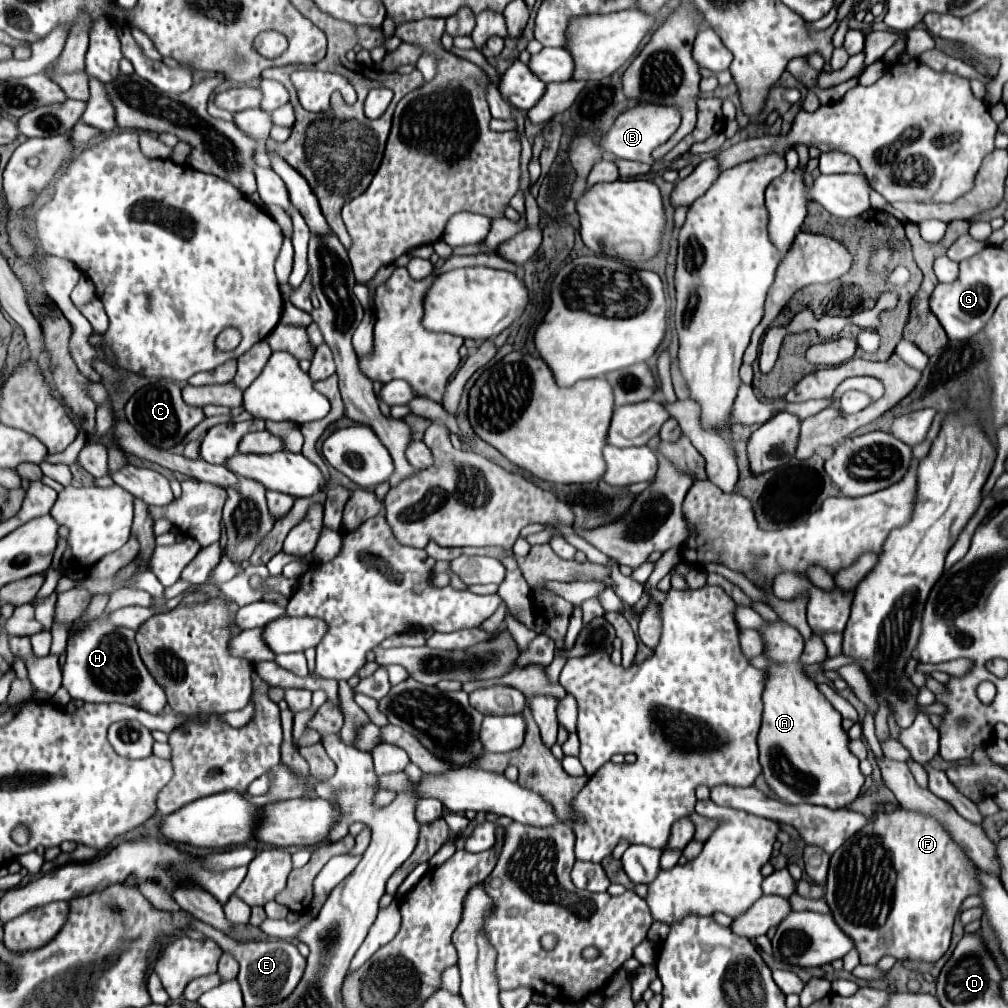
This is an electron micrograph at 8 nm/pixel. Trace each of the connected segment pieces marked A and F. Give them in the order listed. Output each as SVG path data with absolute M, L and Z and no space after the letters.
M769 622L761 628L763 640L765 640L765 656L775 660L777 664L771 666L769 680L763 692L763 724L759 732L759 760L763 766L763 776L767 784L773 788L773 792L789 804L817 804L827 808L845 808L849 806L861 792L861 786L865 782L865 776L859 770L859 760L849 750L849 738L847 732L841 728L841 714L821 696L815 682L809 680L799 664L799 656L803 652L803 636L785 622Z
M883 802L875 808L869 824L855 832L829 862L829 874L825 884L825 902L831 908L833 920L853 940L861 964L877 964L883 956L895 956L897 960L939 960L951 942L953 920L959 914L963 900L981 892L977 866L965 856L965 850L933 820L933 816L921 816L921 812L905 812L905 808L891 802Z

